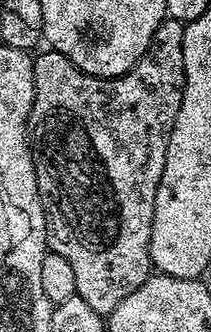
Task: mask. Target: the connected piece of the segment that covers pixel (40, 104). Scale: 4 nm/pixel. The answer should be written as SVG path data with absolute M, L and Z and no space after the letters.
M167 16L166 20L156 27L154 44L150 46L148 55L141 57L130 70L119 77L97 77L80 71L64 55L53 51L39 52L34 57L34 102L30 112L30 150L34 152L36 167L36 183L38 194L42 196L42 209L46 213L46 248L56 255L64 255L72 272L76 275L76 295L92 307L92 311L109 315L136 287L140 287L152 275L150 260L150 240L152 239L152 219L156 207L156 191L160 187L160 175L164 175L164 159L168 155L168 139L172 135L172 127L176 123L176 115L180 111L182 92L186 86L184 75L184 31L185 24L175 17Z

